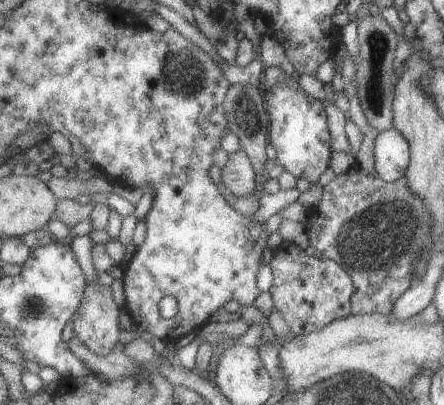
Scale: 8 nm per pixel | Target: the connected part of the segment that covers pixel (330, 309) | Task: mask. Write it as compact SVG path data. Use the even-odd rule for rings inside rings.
M282 241L274 250L269 265L273 278L267 292L270 293L274 309L287 324L292 335L309 334L335 319L351 315L354 286L350 276L336 262L310 257L304 249Z

